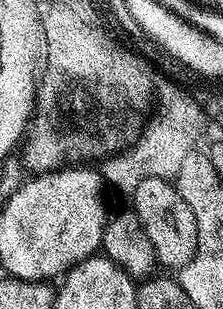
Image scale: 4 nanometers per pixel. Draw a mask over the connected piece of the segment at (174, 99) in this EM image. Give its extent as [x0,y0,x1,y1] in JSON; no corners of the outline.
[102,88,197,196]

